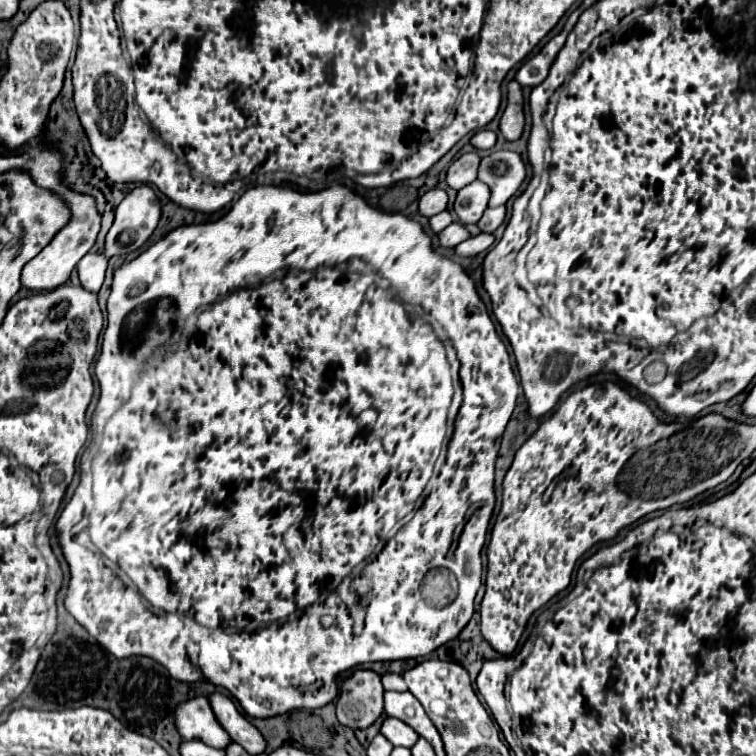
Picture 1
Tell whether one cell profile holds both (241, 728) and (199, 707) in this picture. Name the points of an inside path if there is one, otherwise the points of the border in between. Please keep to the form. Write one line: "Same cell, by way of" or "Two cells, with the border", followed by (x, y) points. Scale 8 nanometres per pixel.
Two cells, with the border (208, 697), (213, 713), (215, 713), (215, 717), (219, 720), (220, 726), (223, 726), (223, 729), (227, 731), (227, 733), (231, 736), (232, 742)

